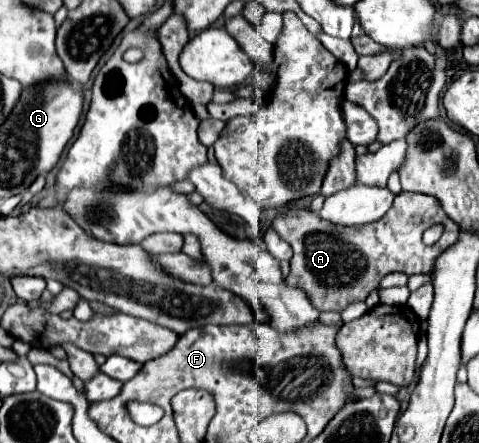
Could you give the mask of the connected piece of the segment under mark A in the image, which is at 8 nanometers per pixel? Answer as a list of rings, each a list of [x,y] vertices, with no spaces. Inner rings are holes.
[[[419,193],[397,195],[391,209],[381,219],[363,227],[339,227],[319,219],[319,213],[289,207],[273,221],[273,229],[293,247],[287,283],[307,291],[319,311],[335,313],[341,313],[351,303],[365,301],[371,291],[379,289],[379,281],[387,273],[433,275],[437,257],[455,245],[459,237],[459,227],[439,211],[439,205],[429,195]],[[437,223],[443,225],[441,239],[433,245],[425,245],[423,231]]]

